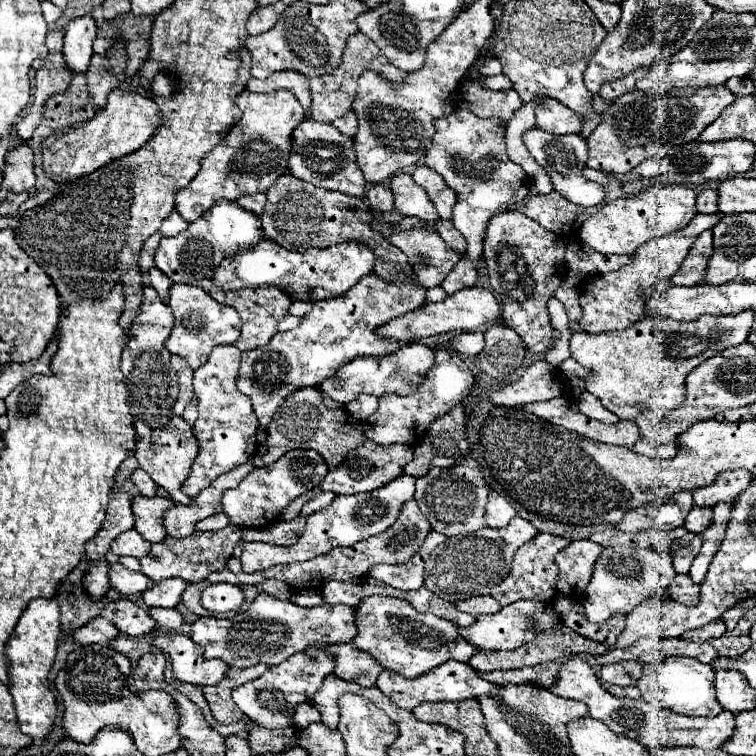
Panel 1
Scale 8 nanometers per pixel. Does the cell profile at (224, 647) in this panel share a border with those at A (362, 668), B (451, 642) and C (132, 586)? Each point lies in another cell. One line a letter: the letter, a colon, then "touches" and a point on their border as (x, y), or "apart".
A: touches (339, 643)
B: touches (355, 624)
C: apart

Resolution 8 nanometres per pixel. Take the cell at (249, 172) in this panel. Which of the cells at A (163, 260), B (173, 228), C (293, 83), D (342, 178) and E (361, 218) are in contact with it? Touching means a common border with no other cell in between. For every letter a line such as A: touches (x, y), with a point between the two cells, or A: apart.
A: touches (211, 207)
B: touches (182, 216)
C: touches (298, 101)
D: touches (291, 144)
E: touches (276, 180)

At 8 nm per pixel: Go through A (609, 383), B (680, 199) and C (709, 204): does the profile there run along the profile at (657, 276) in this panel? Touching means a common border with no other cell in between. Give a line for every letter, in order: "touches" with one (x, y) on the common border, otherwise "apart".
A: touches (614, 330)
B: touches (666, 234)
C: touches (707, 213)

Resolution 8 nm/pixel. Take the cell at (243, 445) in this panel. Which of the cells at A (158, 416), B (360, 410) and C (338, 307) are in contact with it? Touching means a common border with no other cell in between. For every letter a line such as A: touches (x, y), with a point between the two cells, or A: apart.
A: touches (191, 465)
B: apart
C: touches (246, 395)

